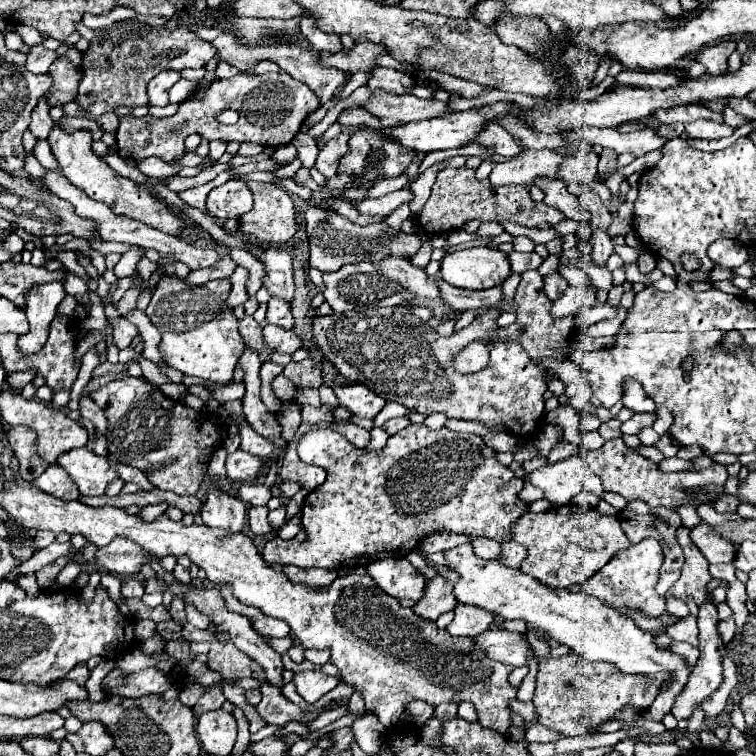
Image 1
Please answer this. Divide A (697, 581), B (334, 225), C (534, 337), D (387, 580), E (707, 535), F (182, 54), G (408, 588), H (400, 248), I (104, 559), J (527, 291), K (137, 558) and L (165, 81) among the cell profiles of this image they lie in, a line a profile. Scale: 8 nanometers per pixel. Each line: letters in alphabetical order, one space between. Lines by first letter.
A
B H
C J
D G
E
F
I K
L

